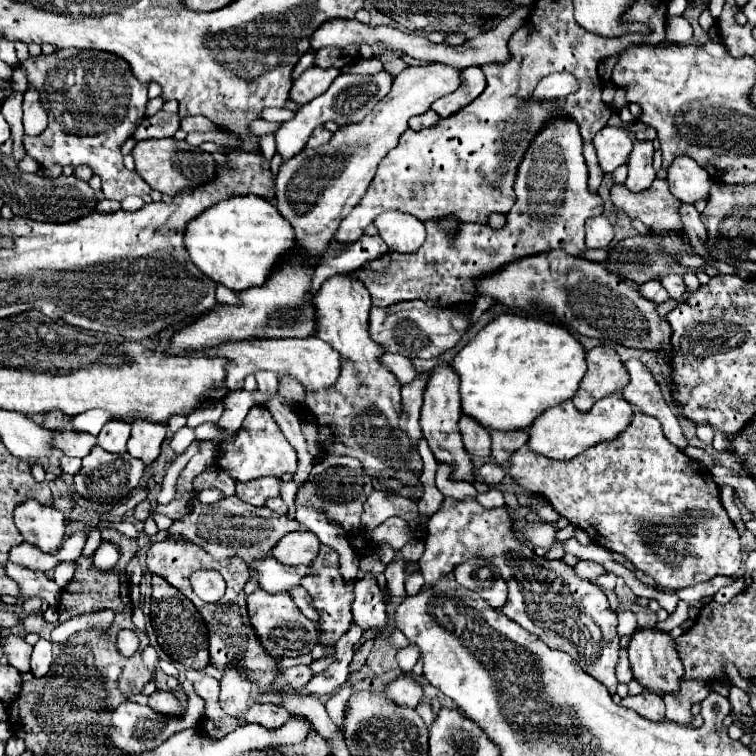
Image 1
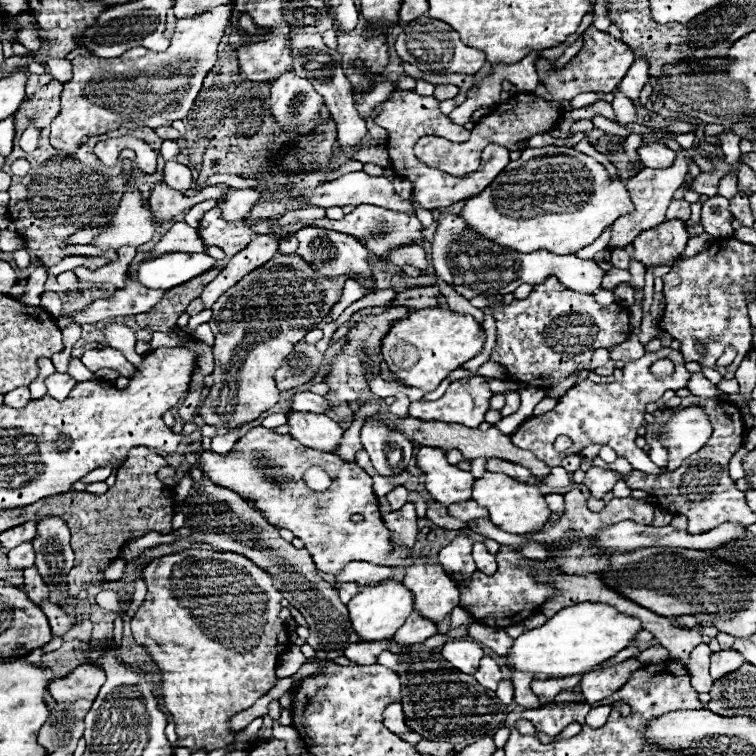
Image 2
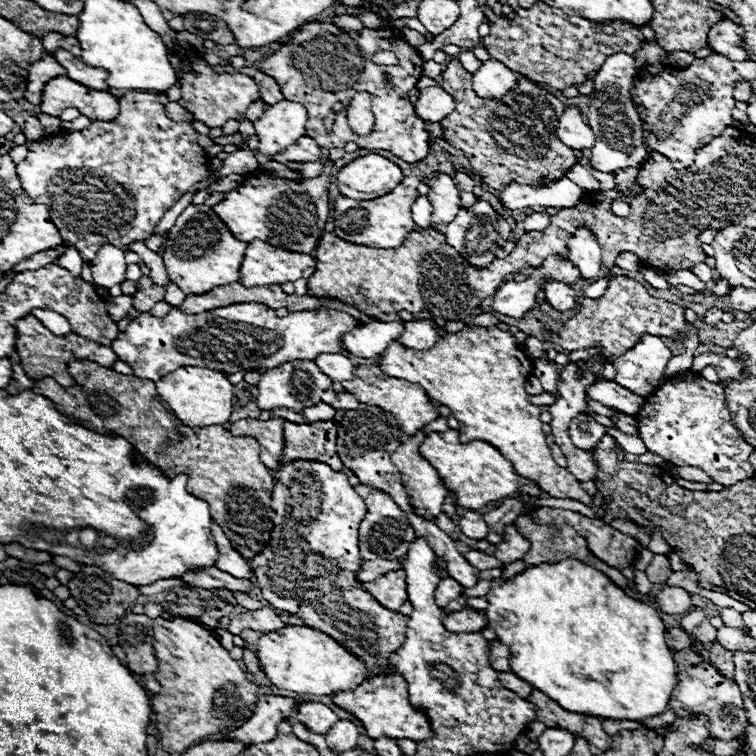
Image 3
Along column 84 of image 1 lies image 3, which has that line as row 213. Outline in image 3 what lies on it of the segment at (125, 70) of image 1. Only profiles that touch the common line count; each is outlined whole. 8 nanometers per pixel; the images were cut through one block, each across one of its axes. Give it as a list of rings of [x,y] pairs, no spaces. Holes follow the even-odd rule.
[[[128,90],[122,98],[118,98],[118,118],[109,122],[93,120],[84,130],[60,132],[48,140],[32,142],[28,156],[16,168],[22,190],[36,202],[48,206],[50,216],[54,218],[52,222],[58,226],[64,244],[74,246],[84,260],[92,260],[96,254],[96,248],[88,248],[88,243],[128,248],[136,240],[146,240],[152,236],[154,226],[168,208],[172,208],[194,184],[208,178],[208,156],[196,142],[196,130],[188,122],[170,120],[164,106],[156,100],[158,94]]]

